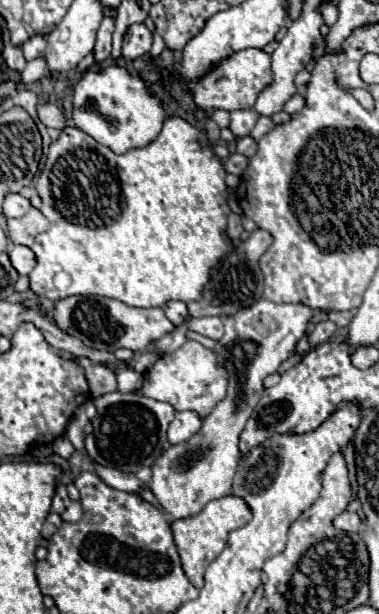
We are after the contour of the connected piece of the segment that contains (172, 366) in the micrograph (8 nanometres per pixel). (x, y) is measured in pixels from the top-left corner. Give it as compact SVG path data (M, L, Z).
M187 341L183 347L165 355L149 371L145 371L145 383L139 393L157 401L171 403L175 411L191 409L201 417L207 417L227 393L227 371L217 365L211 349L205 349L197 341Z

